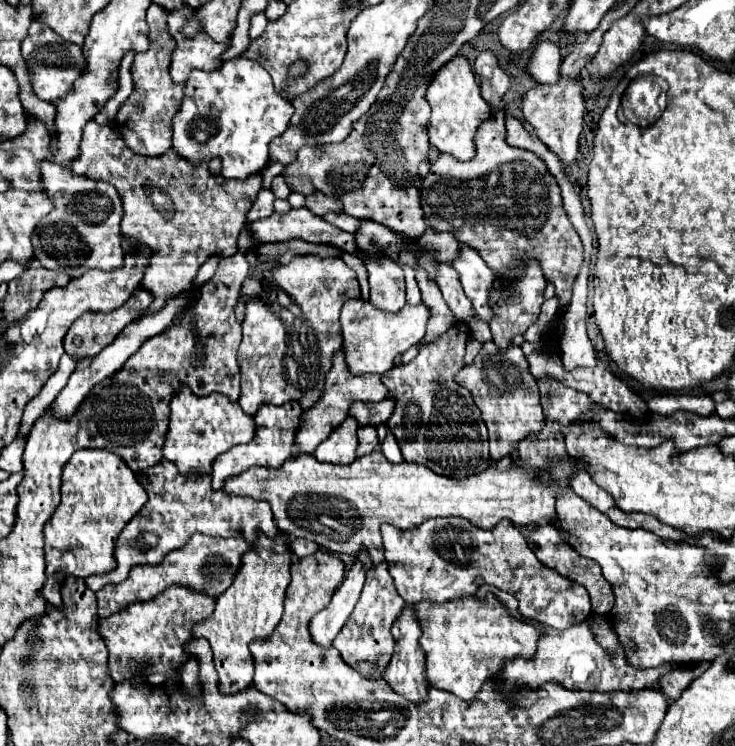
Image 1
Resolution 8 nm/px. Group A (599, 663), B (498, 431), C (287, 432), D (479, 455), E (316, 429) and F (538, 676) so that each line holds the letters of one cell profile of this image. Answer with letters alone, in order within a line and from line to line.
A F
B
C
D
E

